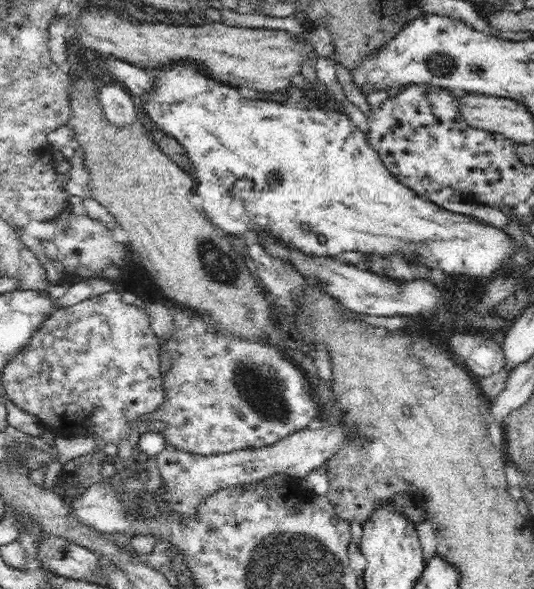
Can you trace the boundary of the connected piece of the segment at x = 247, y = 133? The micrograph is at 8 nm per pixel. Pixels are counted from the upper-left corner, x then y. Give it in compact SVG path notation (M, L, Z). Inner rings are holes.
M174 68L173 71L162 72L160 78L156 78L155 89L149 94L146 100L150 102L148 112L152 116L152 120L156 122L158 128L166 130L166 134L170 132L170 136L174 134L174 138L178 140L188 152L188 157L195 166L198 177L197 194L204 199L204 214L210 222L218 228L224 235L229 236L246 235L248 226L252 222L257 222L260 226L271 230L278 238L291 242L299 247L306 254L319 254L320 256L336 257L344 250L358 250L360 252L390 252L391 249L401 248L420 249L421 255L426 257L430 264L446 270L446 272L460 272L460 274L472 274L478 277L490 277L494 272L498 272L504 265L512 265L510 258L510 239L503 229L497 229L492 225L487 225L472 216L463 216L462 214L454 214L438 207L435 203L425 201L417 196L407 184L398 180L394 173L384 164L379 152L370 144L367 135L358 129L358 126L344 113L335 113L334 111L325 111L324 109L300 110L300 108L288 108L288 106L278 106L278 102L264 102L264 100L246 100L240 98L238 92L234 88L222 86L214 80L206 80L206 76L199 75L199 72L192 72L191 68ZM270 170L277 170L281 174L281 183L272 187L266 183L266 176ZM247 177L254 182L254 186L244 195L231 194L230 189L236 180Z

